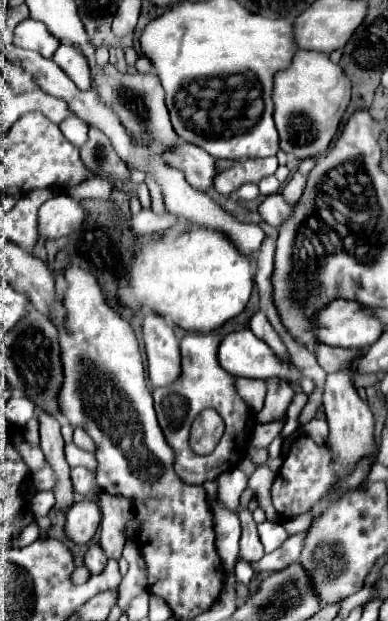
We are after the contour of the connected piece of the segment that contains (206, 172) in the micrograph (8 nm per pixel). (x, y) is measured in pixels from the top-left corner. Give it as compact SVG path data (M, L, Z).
M180 142L176 150L158 150L164 162L170 162L172 168L178 168L184 172L190 186L204 192L212 186L212 180L216 176L216 158L212 158L206 150L200 146L194 146L190 142Z

